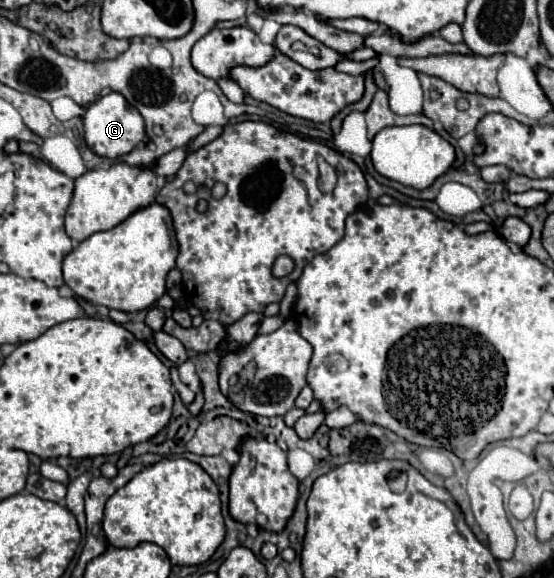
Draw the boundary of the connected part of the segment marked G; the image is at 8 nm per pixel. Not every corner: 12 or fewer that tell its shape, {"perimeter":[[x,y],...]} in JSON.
{"perimeter":[[120,93],[84,115],[84,141],[100,157],[130,153],[144,119]]}

